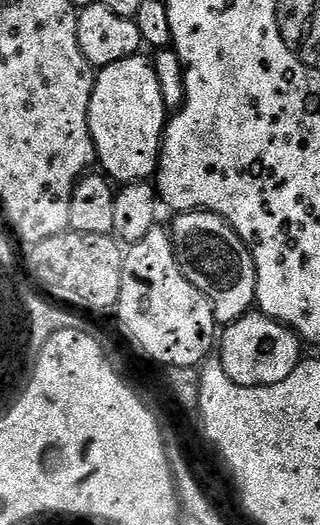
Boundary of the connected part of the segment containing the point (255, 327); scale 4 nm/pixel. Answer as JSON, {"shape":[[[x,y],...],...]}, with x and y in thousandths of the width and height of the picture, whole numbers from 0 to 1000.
{"shape":[[[791,590],[684,634],[681,691],[744,735],[809,739],[819,731],[866,731],[881,720],[906,720],[913,707],[938,695],[938,663],[944,650],[913,627],[847,610],[809,590]]]}

